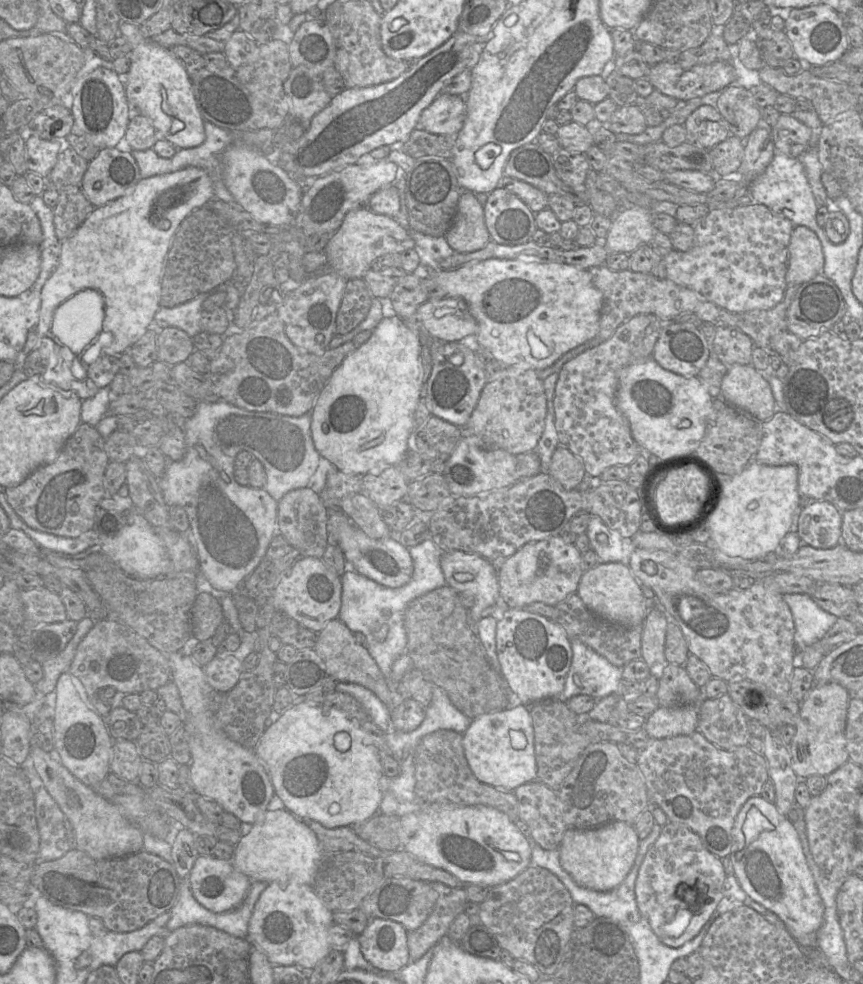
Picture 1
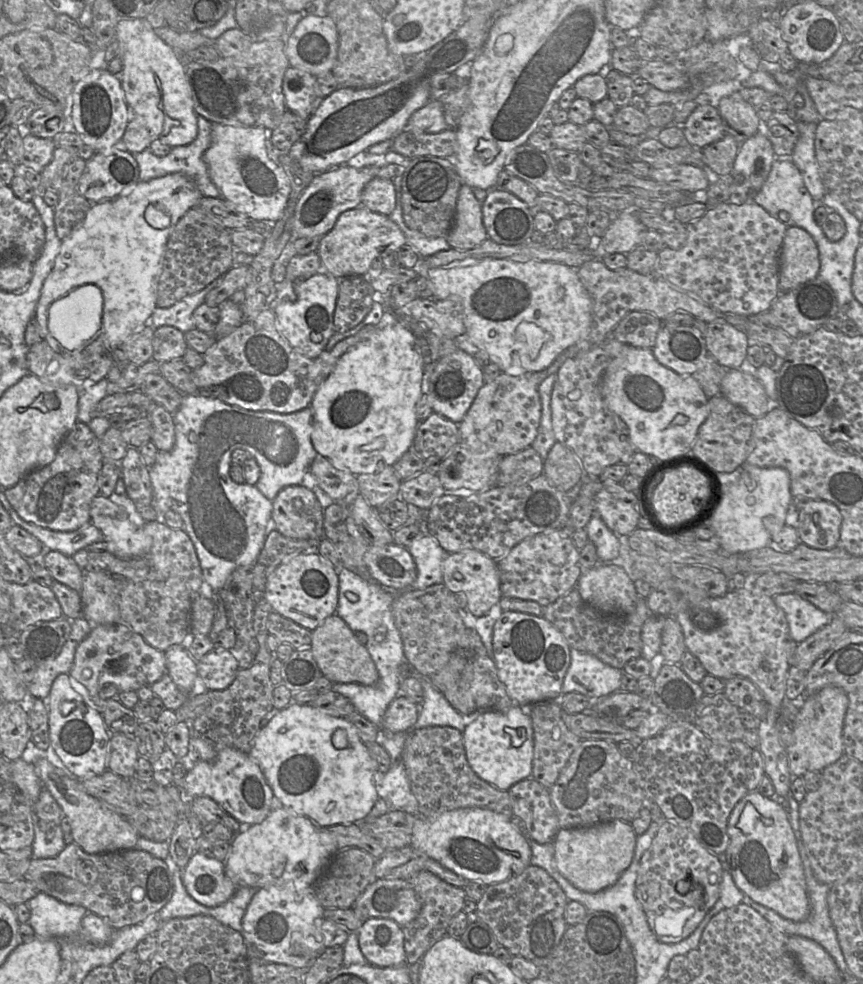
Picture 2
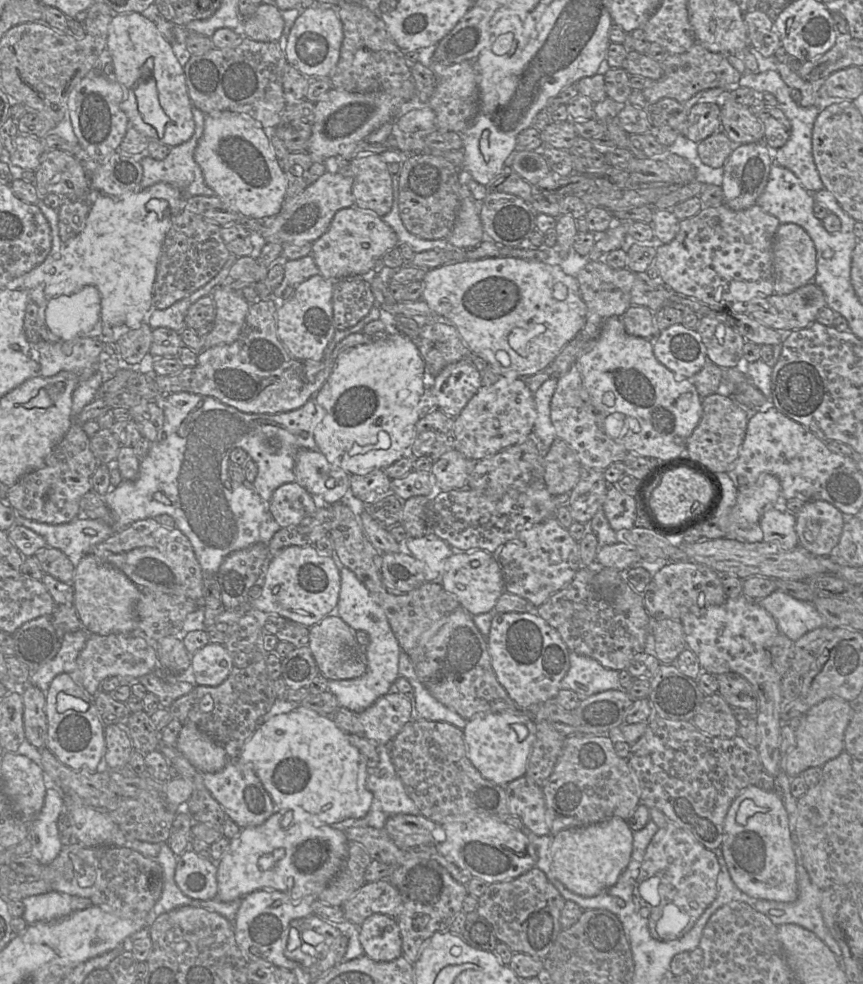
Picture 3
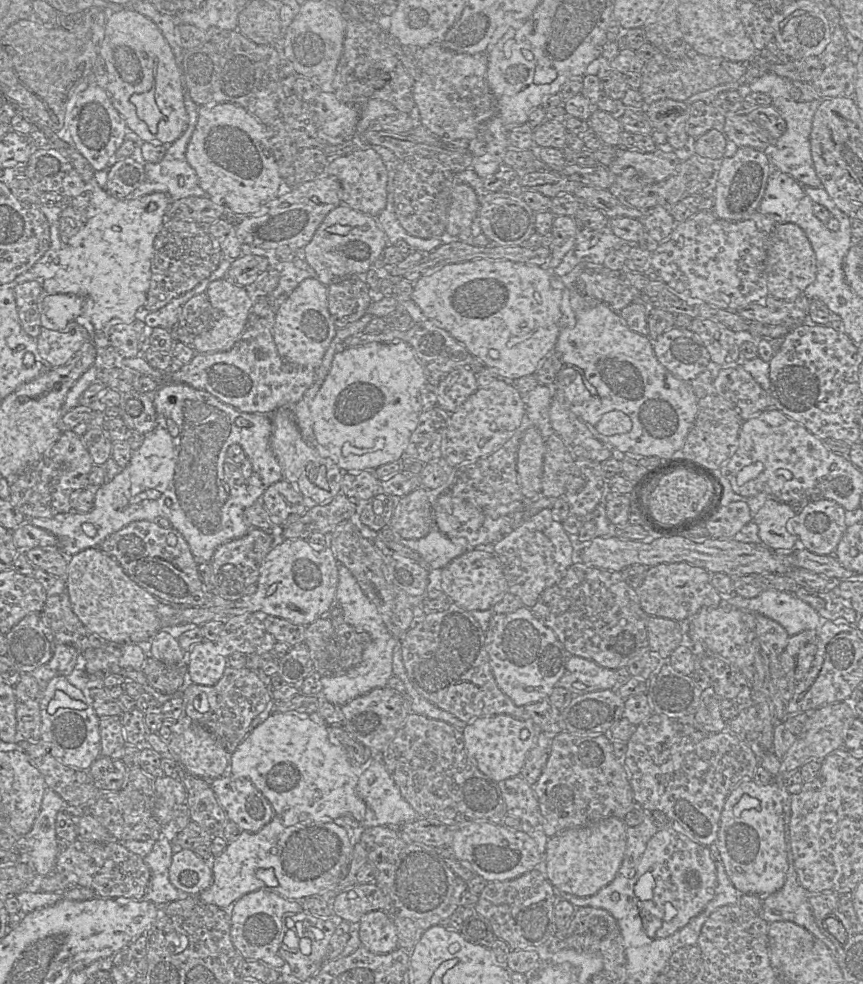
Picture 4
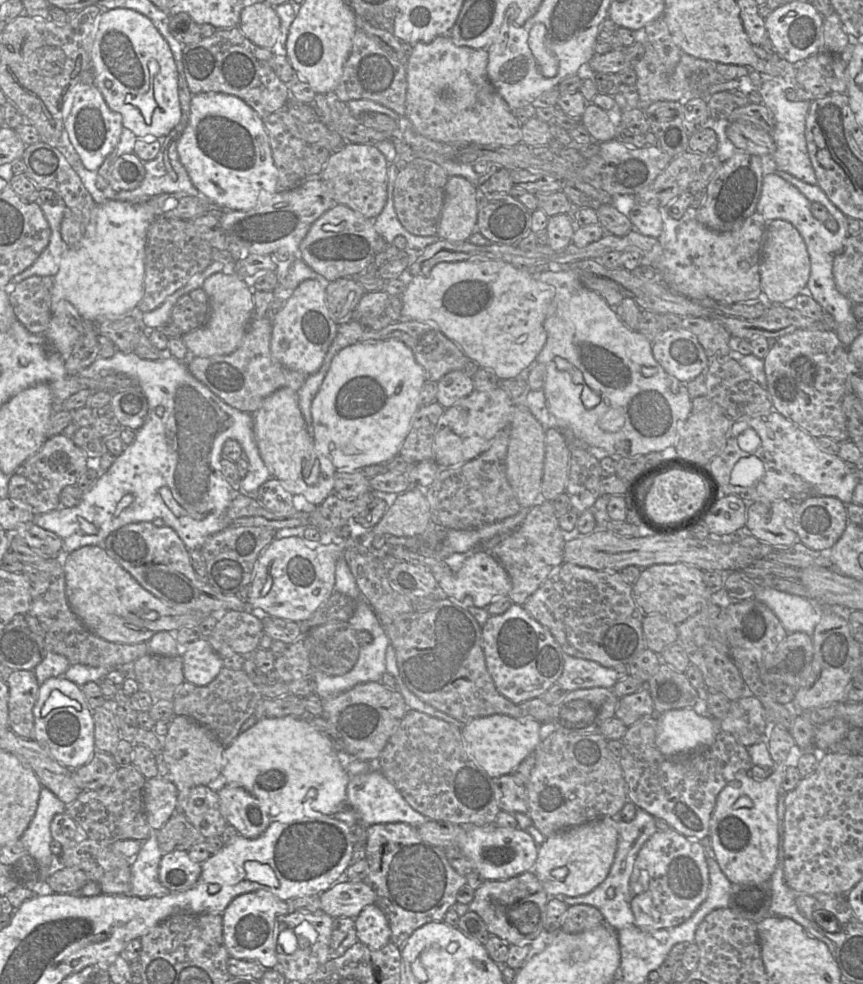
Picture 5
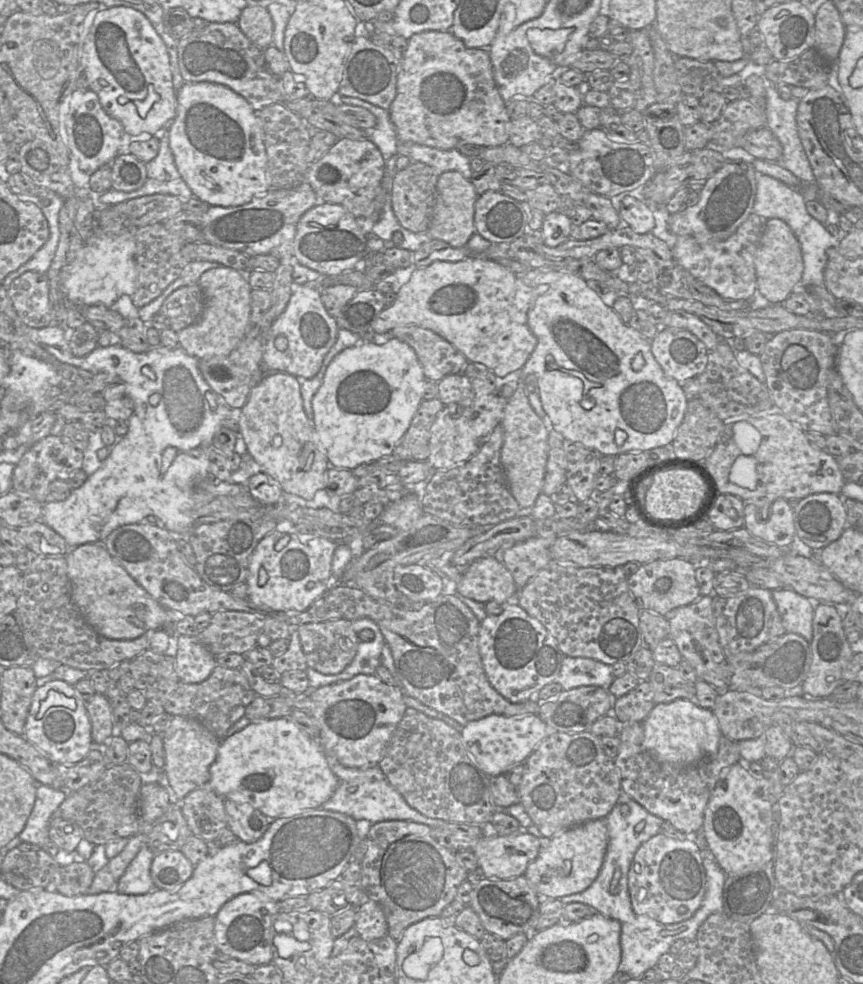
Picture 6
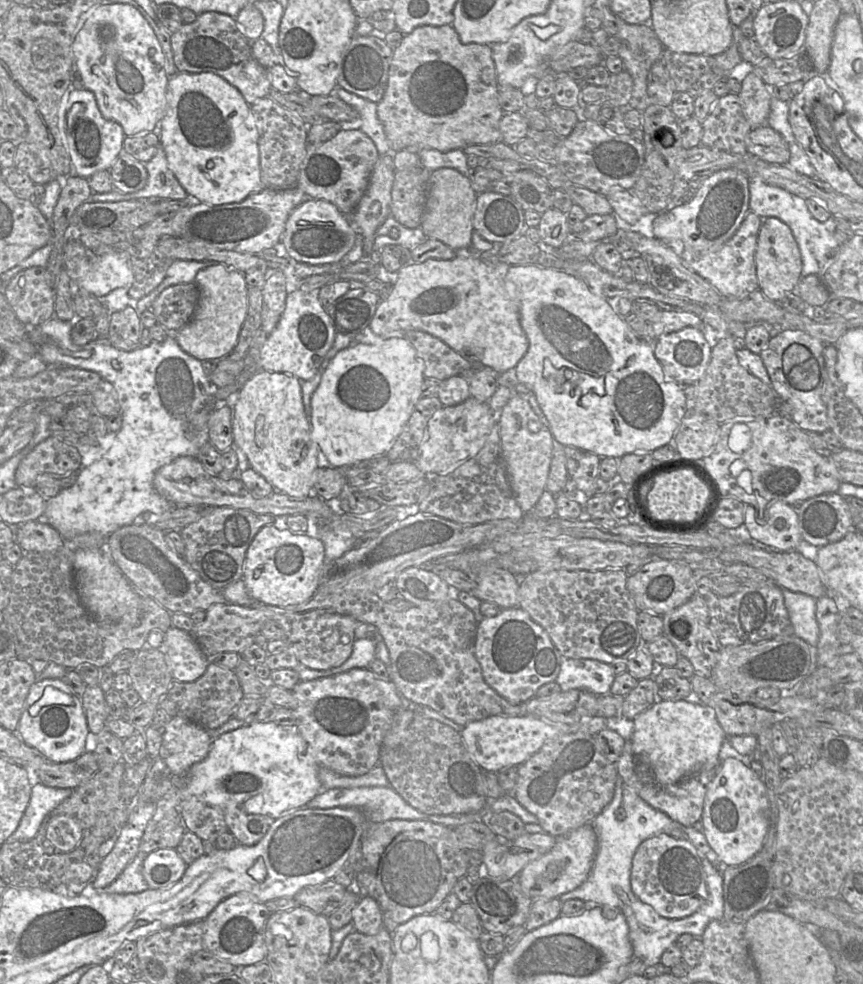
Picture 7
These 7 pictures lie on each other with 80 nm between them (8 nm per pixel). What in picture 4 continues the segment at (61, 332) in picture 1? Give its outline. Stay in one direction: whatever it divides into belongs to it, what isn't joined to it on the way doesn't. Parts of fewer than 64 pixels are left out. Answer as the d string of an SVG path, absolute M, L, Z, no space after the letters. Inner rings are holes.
M54 294L42 301L42 326L50 330L63 330L83 312L84 301L81 297ZM46 315L46 316L44 316Z

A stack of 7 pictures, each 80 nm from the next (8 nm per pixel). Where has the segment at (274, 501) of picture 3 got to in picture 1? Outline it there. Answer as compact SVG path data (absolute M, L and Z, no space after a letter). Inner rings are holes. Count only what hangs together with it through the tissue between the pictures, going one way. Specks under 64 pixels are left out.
M308 487L287 492L277 502L277 533L299 551L301 557L321 559L328 545L327 509L321 497Z

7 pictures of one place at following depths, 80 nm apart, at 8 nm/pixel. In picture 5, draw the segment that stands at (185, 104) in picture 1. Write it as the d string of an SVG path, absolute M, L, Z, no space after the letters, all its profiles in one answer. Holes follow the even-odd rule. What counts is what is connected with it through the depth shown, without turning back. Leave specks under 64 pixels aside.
M128 8L104 10L93 43L91 59L94 86L101 92L108 107L121 115L123 126L135 136L153 135L161 139L180 122L177 67L167 41L148 17Z

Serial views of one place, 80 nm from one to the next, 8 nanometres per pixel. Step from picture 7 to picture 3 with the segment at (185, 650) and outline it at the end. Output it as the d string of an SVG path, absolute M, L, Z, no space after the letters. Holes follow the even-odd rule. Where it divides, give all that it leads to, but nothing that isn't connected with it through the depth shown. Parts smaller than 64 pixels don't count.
M208 643L196 651L191 666L198 685L215 687L224 682L234 668L232 655L224 647Z

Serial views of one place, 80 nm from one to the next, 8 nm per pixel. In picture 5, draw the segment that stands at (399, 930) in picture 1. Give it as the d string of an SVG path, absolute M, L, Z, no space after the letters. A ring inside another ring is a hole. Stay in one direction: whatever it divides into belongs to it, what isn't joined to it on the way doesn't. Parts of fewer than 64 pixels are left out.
M372 903L365 906L354 919L358 941L372 950L379 950L391 942L389 921L382 909Z

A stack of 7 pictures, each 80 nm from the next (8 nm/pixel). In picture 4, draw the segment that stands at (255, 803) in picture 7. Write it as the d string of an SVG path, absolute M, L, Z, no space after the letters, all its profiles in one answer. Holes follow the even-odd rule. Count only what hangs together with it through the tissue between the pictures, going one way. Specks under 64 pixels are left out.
M273 712L263 723L250 731L231 754L227 773L250 780L270 802L280 823L293 826L302 821L333 822L343 816L361 823L366 805L357 794L361 766L354 766L341 743L330 738L328 725L317 723L307 713Z

